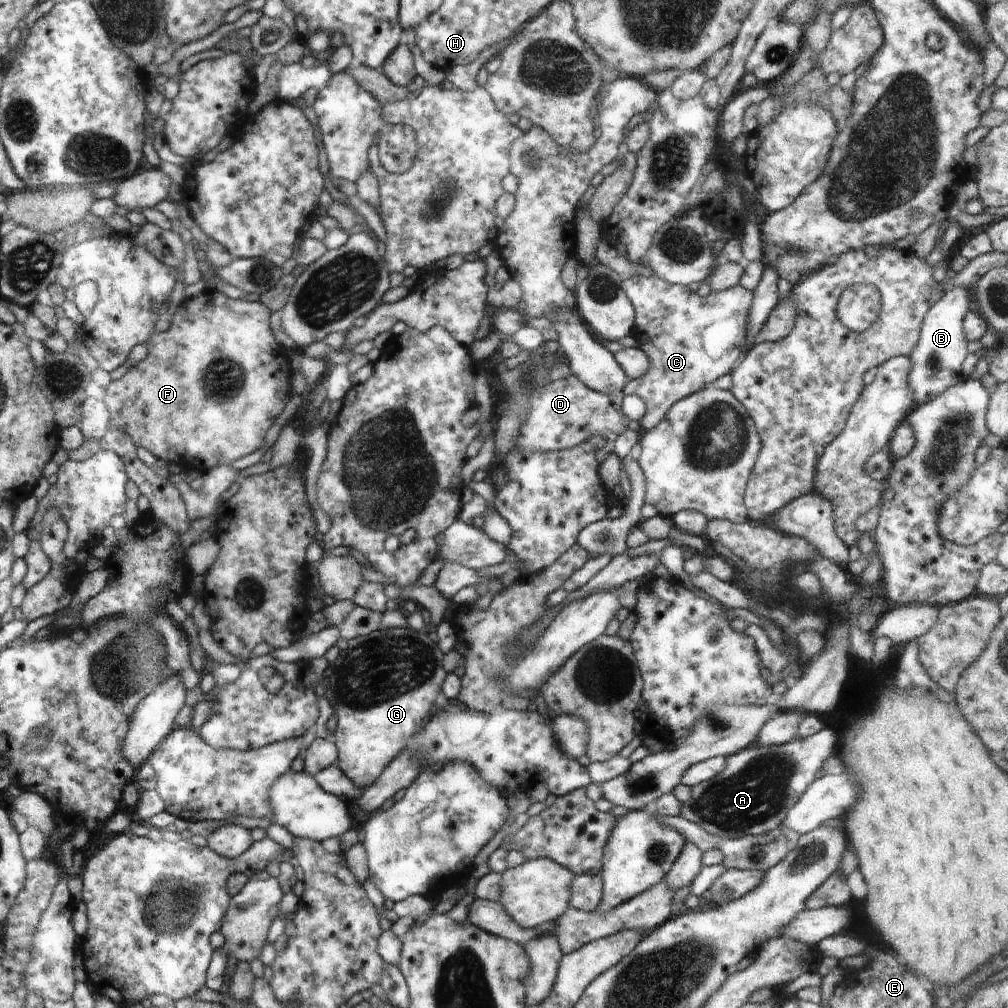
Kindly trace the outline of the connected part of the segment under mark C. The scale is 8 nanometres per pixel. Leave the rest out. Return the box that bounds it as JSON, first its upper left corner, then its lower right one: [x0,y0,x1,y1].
[621,275,753,432]

